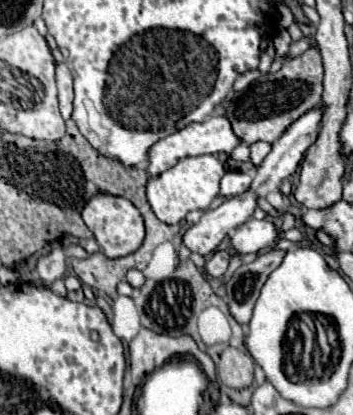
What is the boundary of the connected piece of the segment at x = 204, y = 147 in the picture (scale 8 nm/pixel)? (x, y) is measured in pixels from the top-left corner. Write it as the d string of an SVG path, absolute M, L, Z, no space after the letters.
M219 114L219 116L209 116L205 118L203 122L193 122L189 126L185 126L183 130L167 136L167 138L161 138L149 152L151 156L151 164L147 168L147 174L149 176L157 176L161 174L163 170L171 168L173 164L177 164L179 158L187 158L187 156L201 156L201 154L231 154L235 146L239 146L241 140L237 140L237 134L233 132L233 126L229 124L229 118Z

